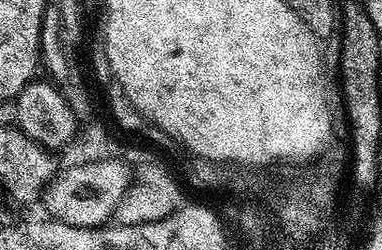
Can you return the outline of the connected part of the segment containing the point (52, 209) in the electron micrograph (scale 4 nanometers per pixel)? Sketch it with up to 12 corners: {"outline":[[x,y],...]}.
{"outline":[[109,157],[67,166],[40,195],[45,214],[101,227],[132,180]]}

